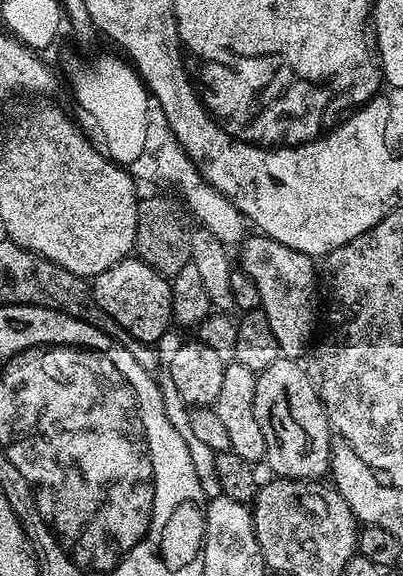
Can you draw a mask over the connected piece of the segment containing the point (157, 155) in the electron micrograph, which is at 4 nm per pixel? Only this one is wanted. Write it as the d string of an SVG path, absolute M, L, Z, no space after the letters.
M146 91L143 98L143 147L140 148L139 155L135 156L135 159L122 160L119 166L127 168L136 181L143 182L144 179L147 183L168 183L169 186L176 187L183 194L188 209L195 214L197 221L195 223L200 228L208 230L217 241L224 245L242 244L249 234L247 216L238 211L218 189L204 181L203 175L195 167L195 162L187 156L185 149L172 133L165 113L154 95Z

